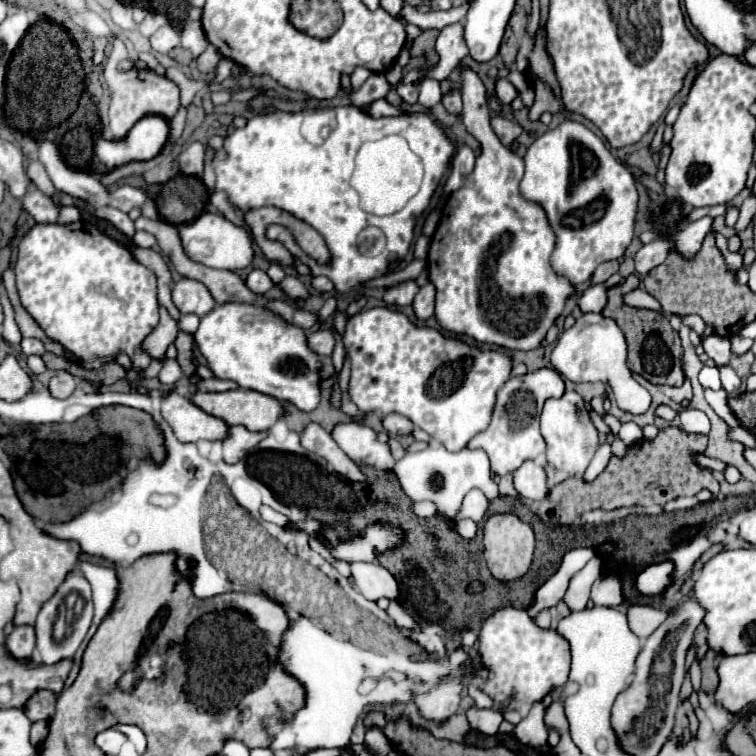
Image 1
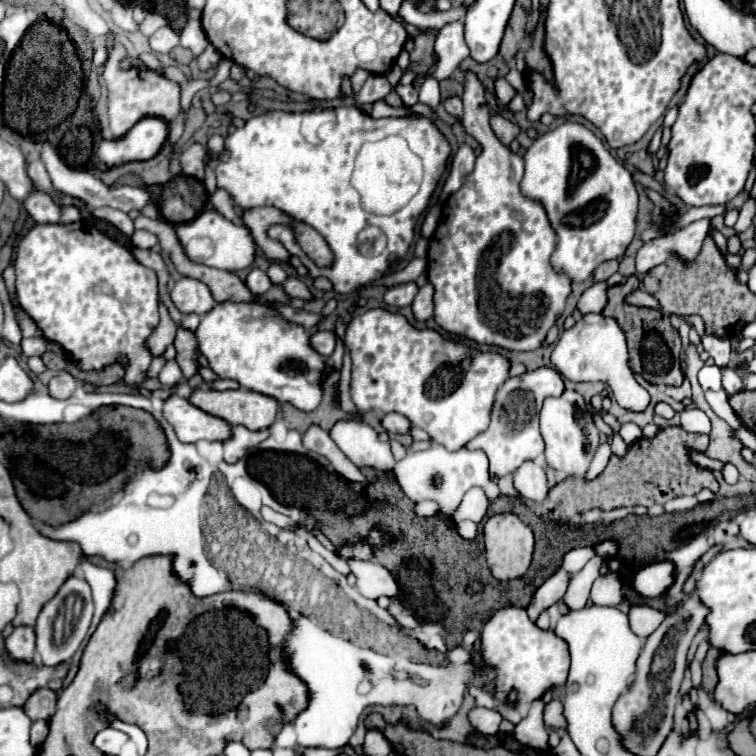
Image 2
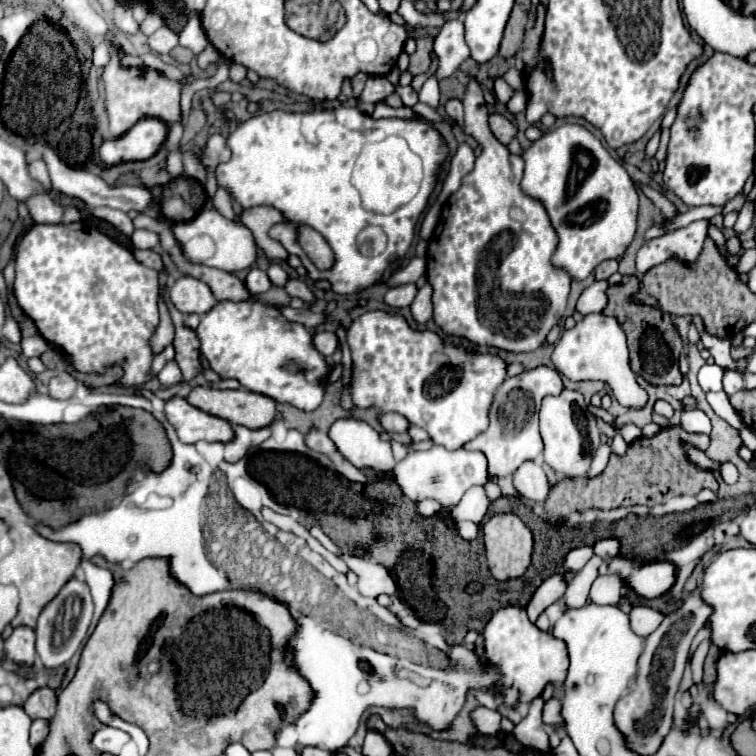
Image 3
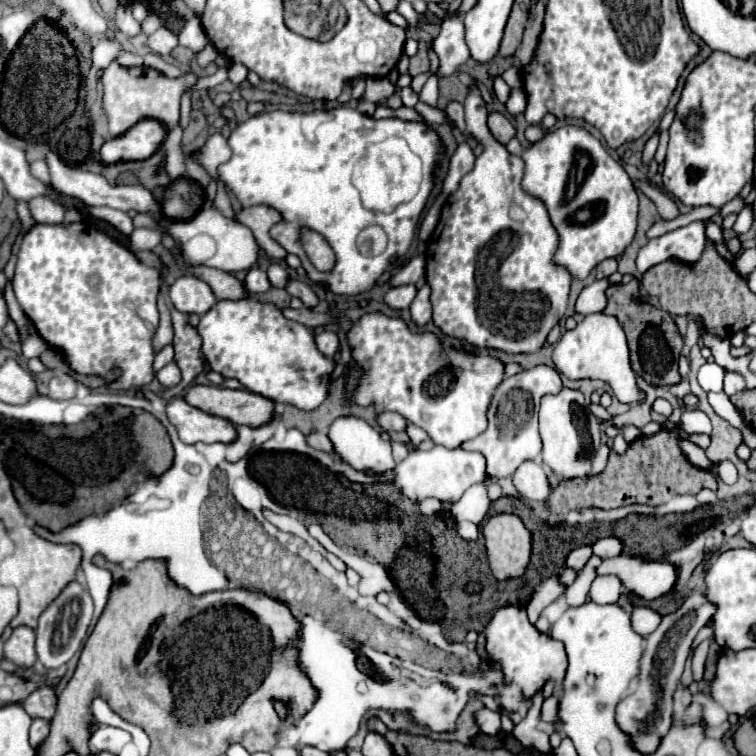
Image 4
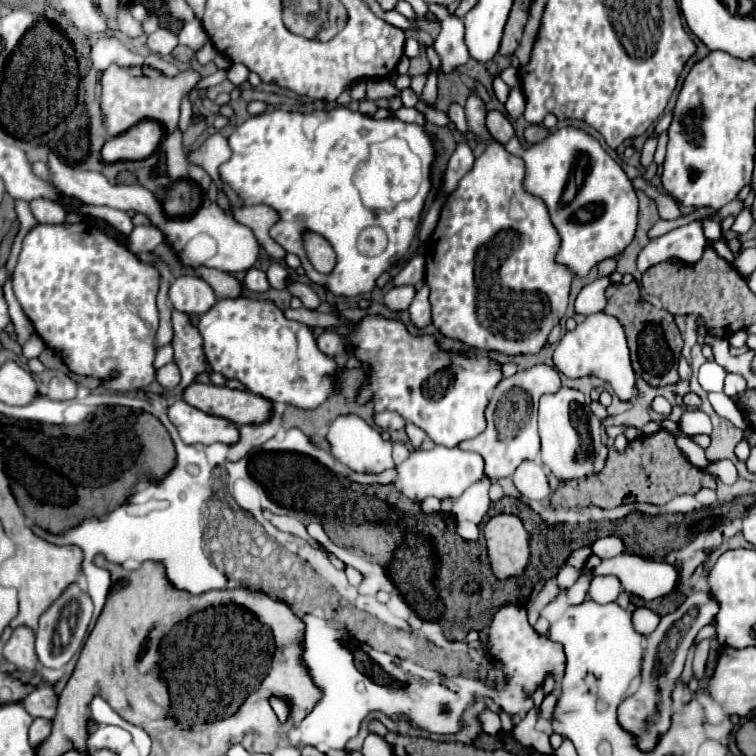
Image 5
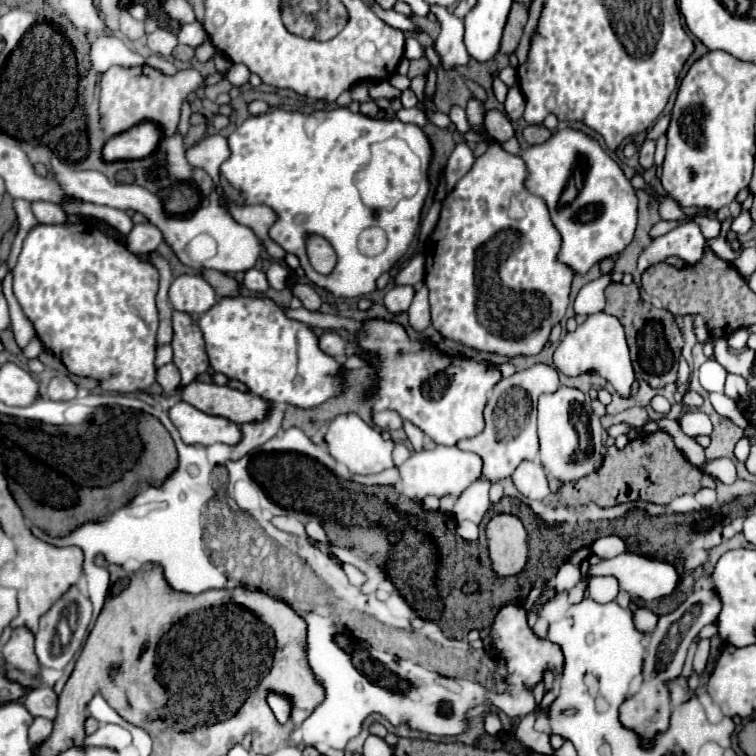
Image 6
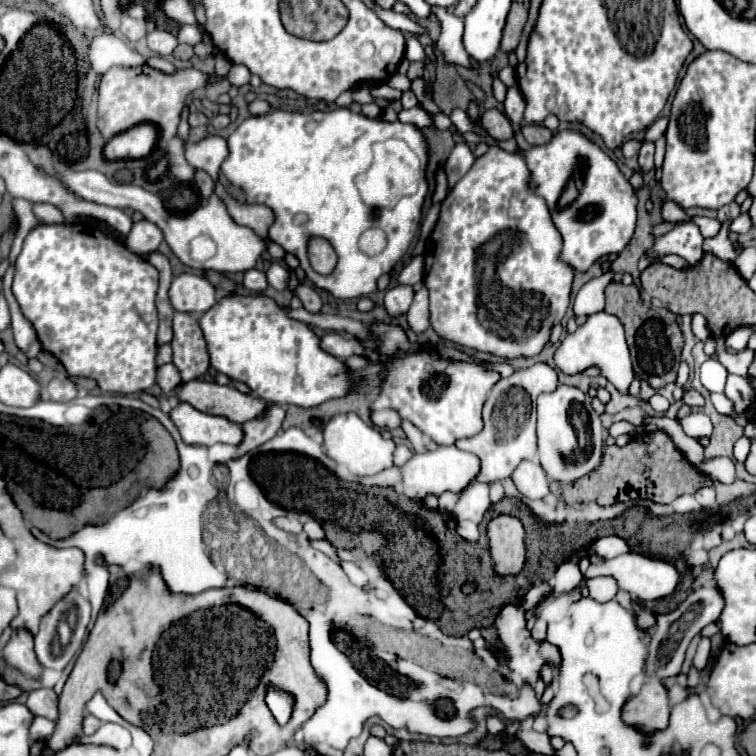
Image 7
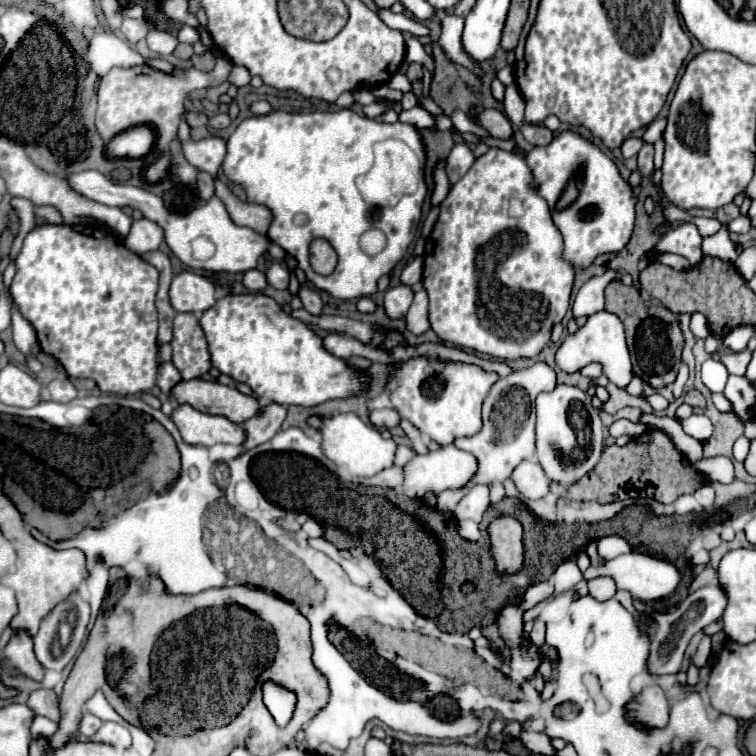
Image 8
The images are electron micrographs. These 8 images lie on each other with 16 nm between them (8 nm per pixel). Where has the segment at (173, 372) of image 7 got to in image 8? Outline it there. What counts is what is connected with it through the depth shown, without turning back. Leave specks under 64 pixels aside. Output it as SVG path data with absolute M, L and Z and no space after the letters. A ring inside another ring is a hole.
M162 366L160 372L158 372L158 382L156 382L156 386L158 386L164 394L168 394L170 388L172 388L172 384L176 384L178 380L180 380L180 372L178 372L174 366Z

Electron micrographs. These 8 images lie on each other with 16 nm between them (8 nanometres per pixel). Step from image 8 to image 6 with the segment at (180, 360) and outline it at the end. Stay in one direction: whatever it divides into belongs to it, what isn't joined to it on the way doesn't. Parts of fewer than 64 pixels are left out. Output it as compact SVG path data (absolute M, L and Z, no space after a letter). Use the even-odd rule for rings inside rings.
M174 312L172 320L174 320L174 340L172 340L174 364L182 374L182 381L174 391L177 394L178 388L204 374L210 362L204 346L204 336L198 328L196 318L192 314Z

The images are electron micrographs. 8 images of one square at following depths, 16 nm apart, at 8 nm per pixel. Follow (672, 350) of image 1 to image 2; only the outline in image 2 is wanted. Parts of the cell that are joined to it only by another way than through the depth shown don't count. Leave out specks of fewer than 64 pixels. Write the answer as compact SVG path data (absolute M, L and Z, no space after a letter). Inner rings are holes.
M626 282L616 284L608 288L608 306L602 310L604 316L616 318L620 328L624 330L628 338L628 352L630 352L630 368L632 372L640 374L650 384L682 384L682 372L680 372L680 354L682 354L682 342L678 332L672 328L670 318L654 308L640 308L626 302L626 296L632 294L638 288L638 282Z

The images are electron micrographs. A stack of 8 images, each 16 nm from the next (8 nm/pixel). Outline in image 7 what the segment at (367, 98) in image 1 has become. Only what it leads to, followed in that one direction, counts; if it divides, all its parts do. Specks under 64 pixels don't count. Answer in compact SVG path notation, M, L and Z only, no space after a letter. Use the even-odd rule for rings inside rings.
M374 84L374 86L370 86L370 92L372 92L372 96L376 100L388 100L388 102L392 102L392 100L400 100L402 98L402 92L390 88L388 84Z

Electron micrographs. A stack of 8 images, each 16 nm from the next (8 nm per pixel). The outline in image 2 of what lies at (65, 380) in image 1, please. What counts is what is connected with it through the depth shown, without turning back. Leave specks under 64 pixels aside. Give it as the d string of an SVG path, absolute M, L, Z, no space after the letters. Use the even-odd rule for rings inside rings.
M66 372L58 374L48 384L48 390L50 390L52 398L70 398L74 394L74 388L76 388L76 380Z

